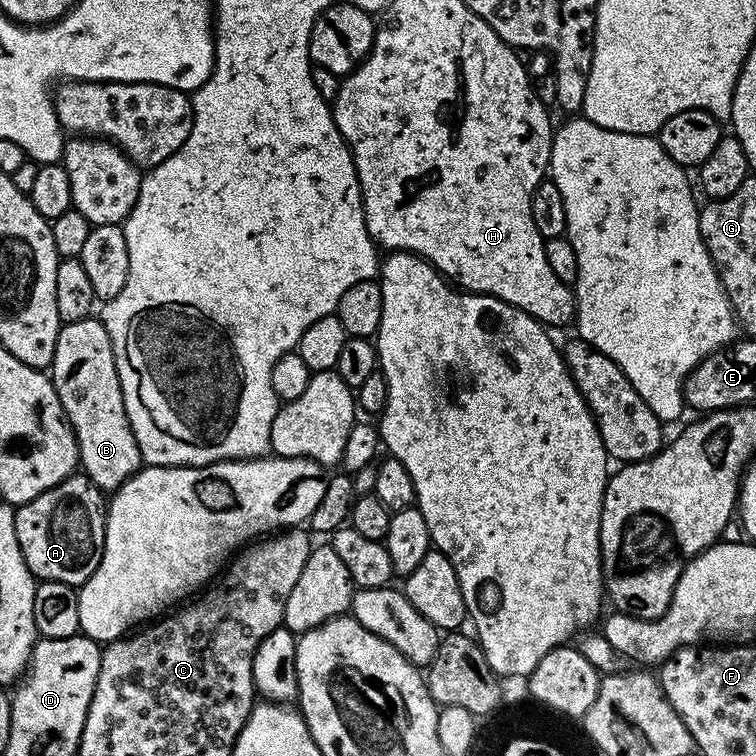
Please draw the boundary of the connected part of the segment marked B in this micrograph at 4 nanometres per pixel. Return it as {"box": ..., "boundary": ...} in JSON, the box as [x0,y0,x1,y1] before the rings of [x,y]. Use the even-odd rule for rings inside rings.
{"box":[50,318,142,493],"boundary":[[[89,318],[61,324],[58,342],[54,346],[50,379],[76,435],[80,451],[78,464],[83,475],[89,476],[101,493],[115,492],[140,471],[142,461],[126,414],[118,358],[101,320]]]}

